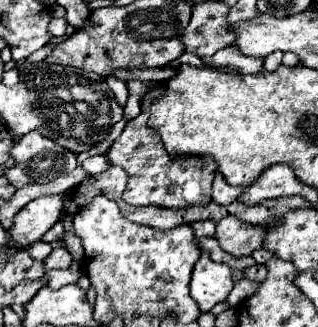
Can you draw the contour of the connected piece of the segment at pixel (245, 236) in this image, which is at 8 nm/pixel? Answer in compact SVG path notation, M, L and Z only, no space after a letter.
M226 216L216 224L216 240L220 242L220 248L236 258L250 256L262 246L264 230L256 224L242 222L236 216Z

